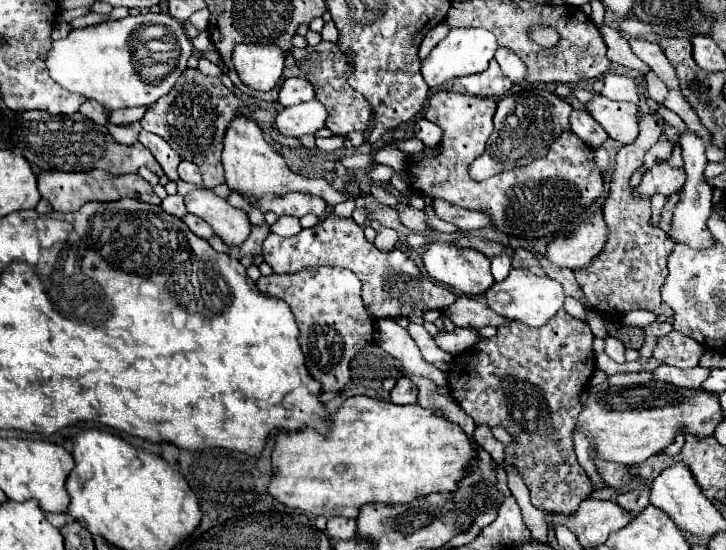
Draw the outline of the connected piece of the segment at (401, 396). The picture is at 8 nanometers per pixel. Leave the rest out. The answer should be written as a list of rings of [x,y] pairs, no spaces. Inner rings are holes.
[[[402,376],[396,382],[394,390],[390,392],[390,402],[400,404],[400,406],[404,406],[404,404],[416,404],[416,398],[418,398],[416,384],[410,378],[406,378],[406,376]]]

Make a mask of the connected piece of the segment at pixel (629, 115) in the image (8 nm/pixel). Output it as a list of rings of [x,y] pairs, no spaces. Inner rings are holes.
[[[594,94],[594,100],[586,104],[588,112],[592,118],[608,132],[610,138],[622,142],[622,144],[632,144],[638,136],[638,106],[630,102],[614,102],[608,100],[602,94]]]

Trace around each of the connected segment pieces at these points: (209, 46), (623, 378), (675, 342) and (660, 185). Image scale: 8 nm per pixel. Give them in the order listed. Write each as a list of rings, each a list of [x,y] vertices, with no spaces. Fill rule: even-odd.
[[[208,31],[201,32],[197,37],[192,39],[192,44],[195,49],[197,49],[200,52],[203,51],[214,51],[219,54],[219,52],[216,50],[213,42],[208,39],[210,34]]]
[[[626,372],[626,374],[614,374],[608,378],[610,384],[618,386],[632,386],[632,384],[646,384],[652,382],[652,372]]]
[[[670,332],[664,338],[660,338],[654,348],[656,358],[660,358],[666,364],[676,366],[676,368],[698,366],[698,360],[702,354],[704,354],[704,348],[696,340],[692,340],[684,334],[678,334],[678,332]]]
[[[658,158],[656,164],[644,174],[638,188],[634,188],[640,196],[652,196],[652,194],[666,194],[678,192],[686,182],[686,174],[682,168],[672,168],[668,164],[668,158]]]

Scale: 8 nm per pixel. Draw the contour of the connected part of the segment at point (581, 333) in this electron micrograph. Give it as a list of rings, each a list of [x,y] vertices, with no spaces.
[[[560,310],[548,324],[540,328],[530,328],[522,322],[510,322],[498,328],[494,338],[476,342],[472,350],[458,354],[450,362],[448,386],[452,398],[464,408],[466,414],[474,418],[476,426],[502,426],[514,436],[514,444],[506,446],[504,450],[504,462],[522,474],[524,484],[530,490],[532,504],[538,510],[546,510],[550,514],[574,514],[580,502],[592,492],[592,482],[578,464],[572,444],[572,430],[580,414],[580,396],[588,388],[588,380],[594,372],[592,340],[594,334],[584,322]]]

